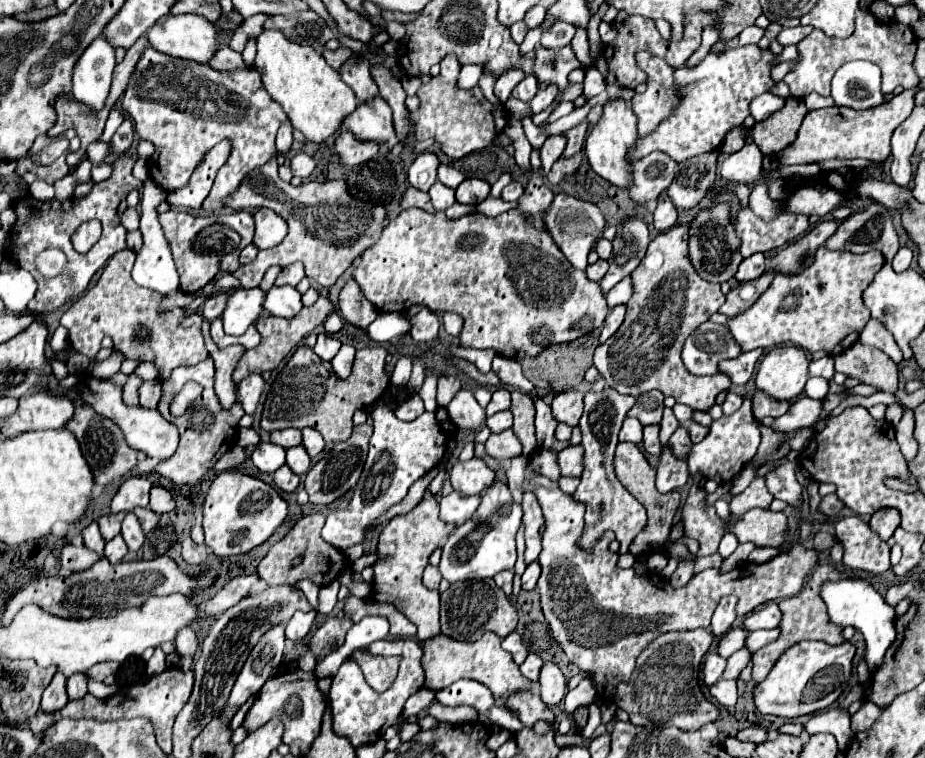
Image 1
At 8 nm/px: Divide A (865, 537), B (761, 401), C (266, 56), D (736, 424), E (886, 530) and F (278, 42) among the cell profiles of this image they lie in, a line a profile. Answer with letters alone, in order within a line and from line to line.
A
B
C F
D
E

